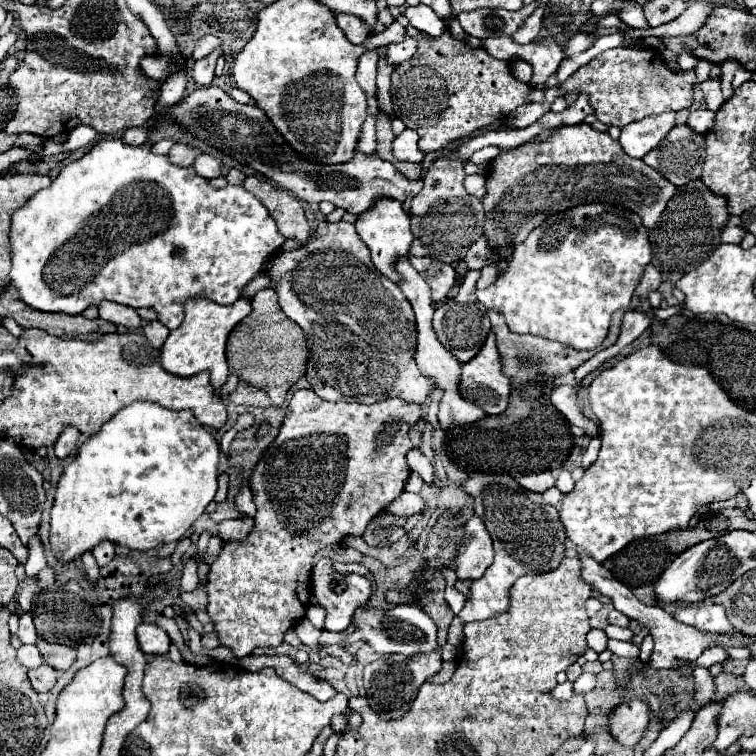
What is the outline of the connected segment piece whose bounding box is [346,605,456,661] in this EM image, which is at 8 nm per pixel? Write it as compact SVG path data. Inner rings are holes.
M398 605L398 607L392 607L388 611L362 607L354 615L354 627L356 627L356 631L348 635L346 643L350 645L350 643L354 643L358 639L364 639L368 645L374 647L376 653L402 653L402 655L414 657L414 655L420 655L420 653L430 653L430 651L440 649L442 661L454 659L454 655L456 655L456 647L452 647L450 643L444 643L442 647L438 647L434 621L416 605ZM420 633L424 635L422 639L416 637Z

